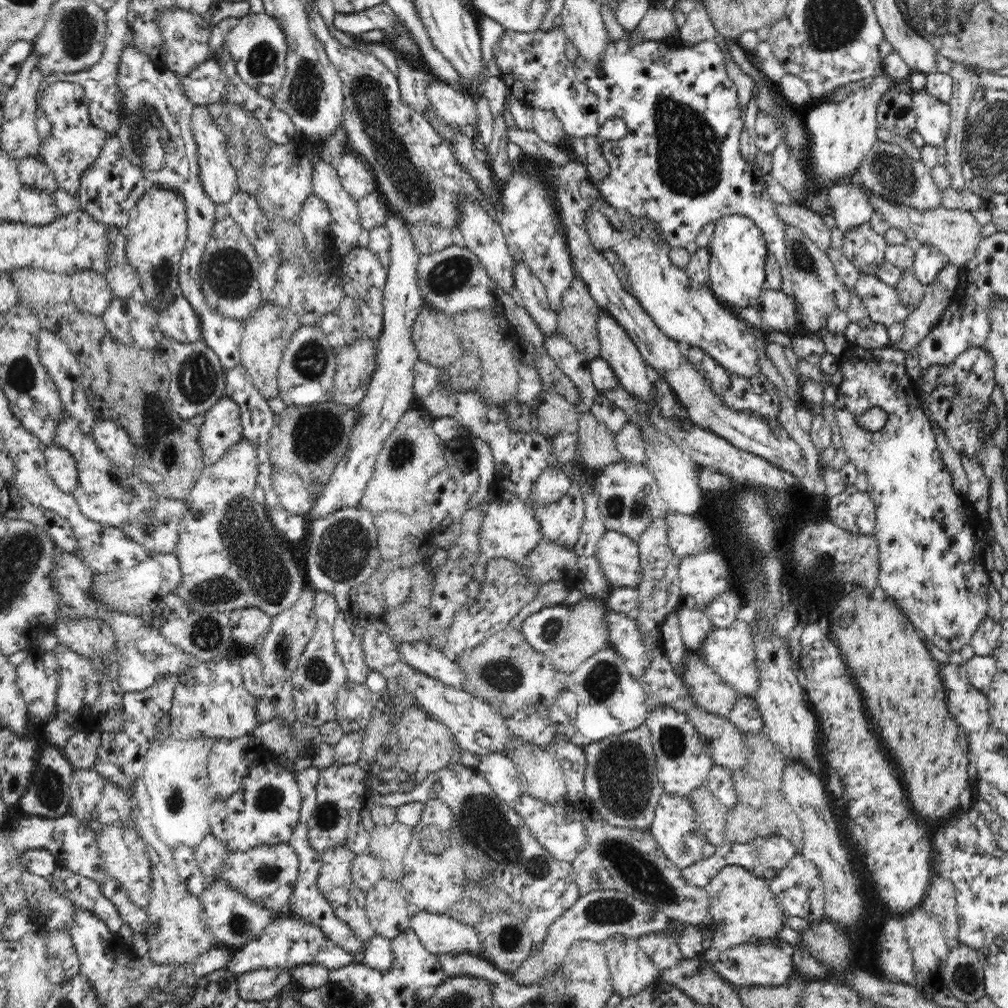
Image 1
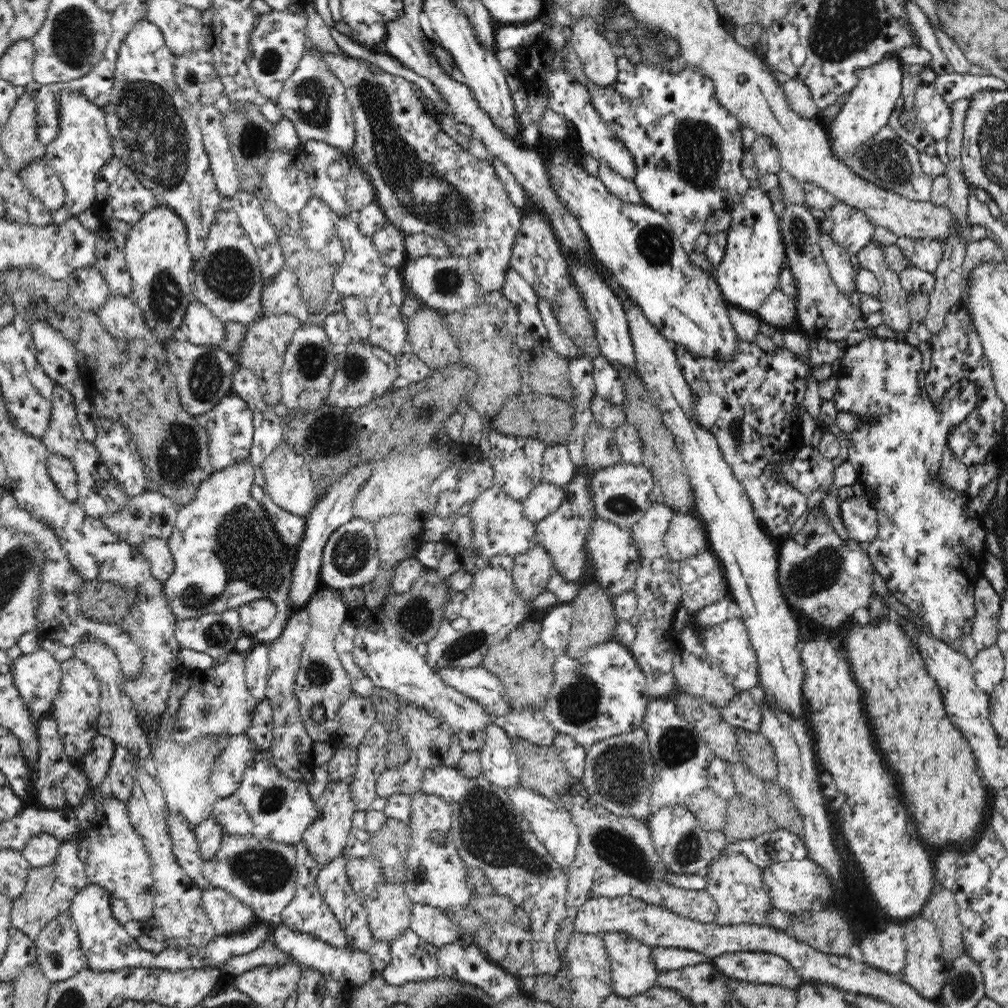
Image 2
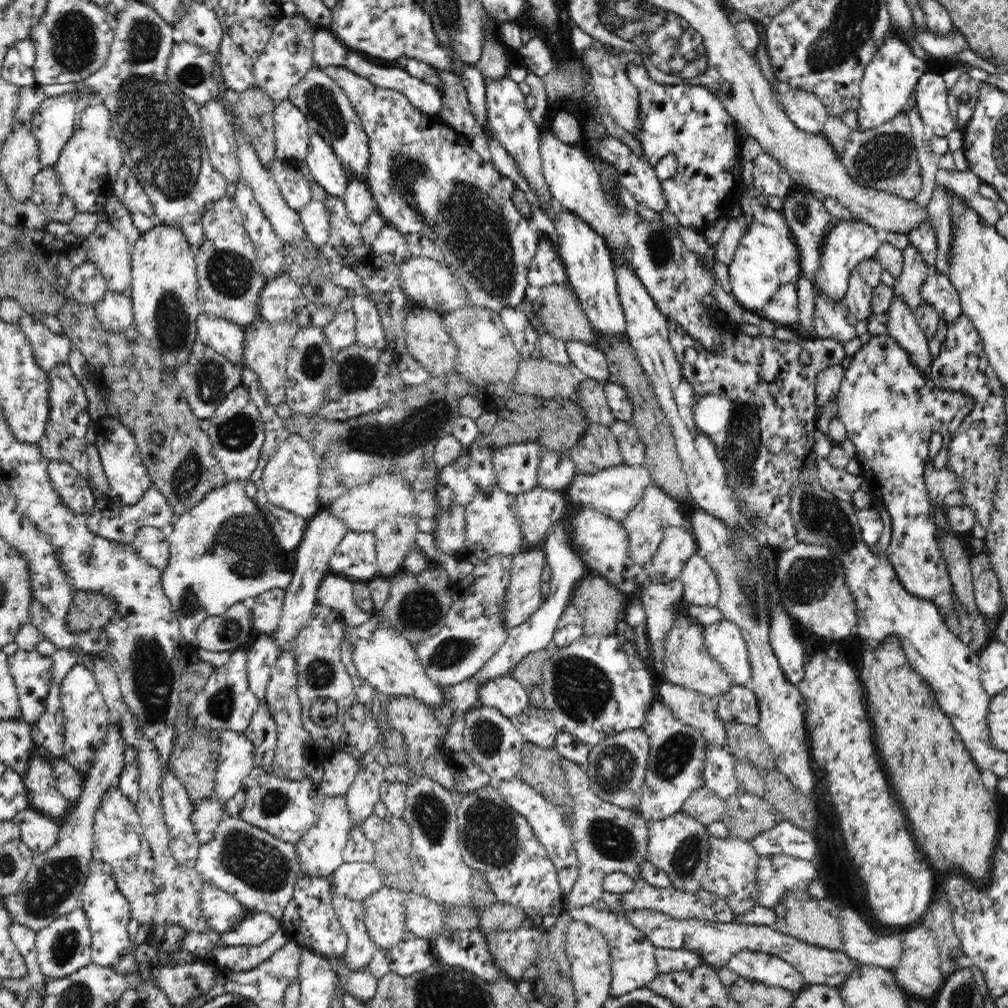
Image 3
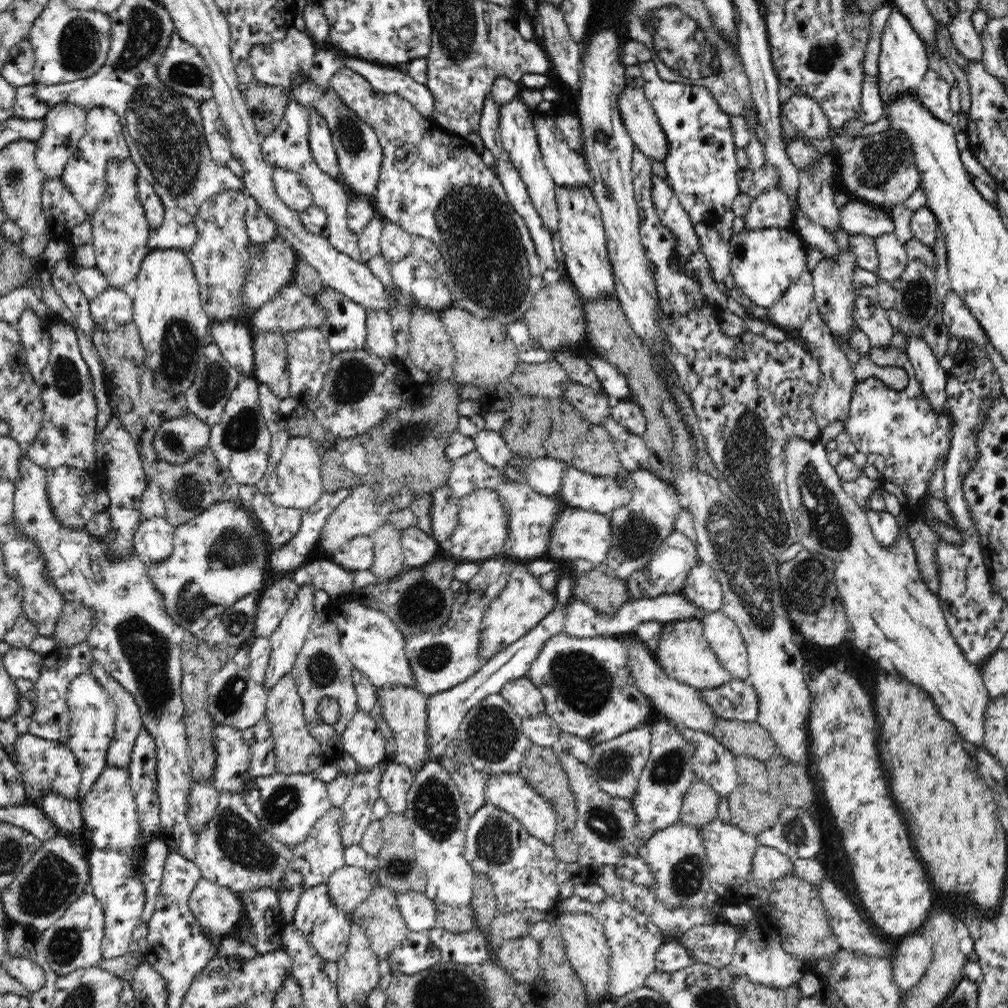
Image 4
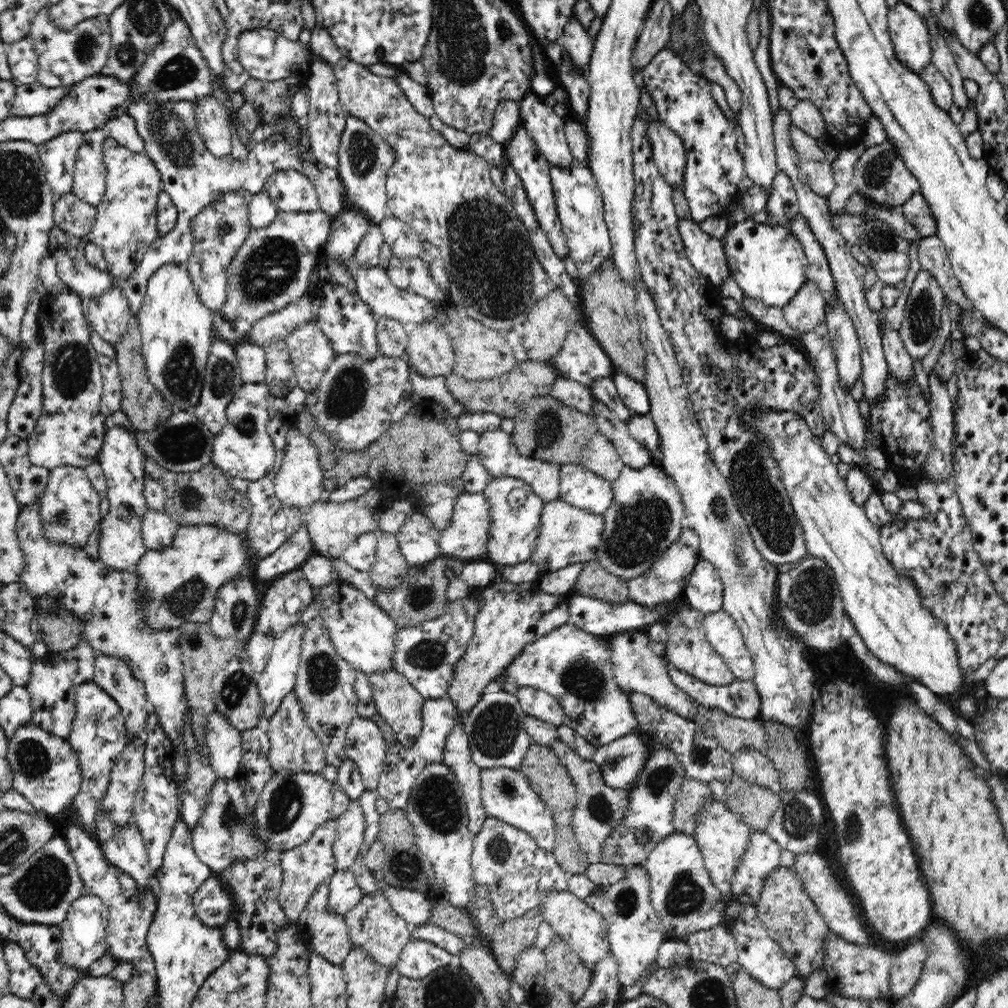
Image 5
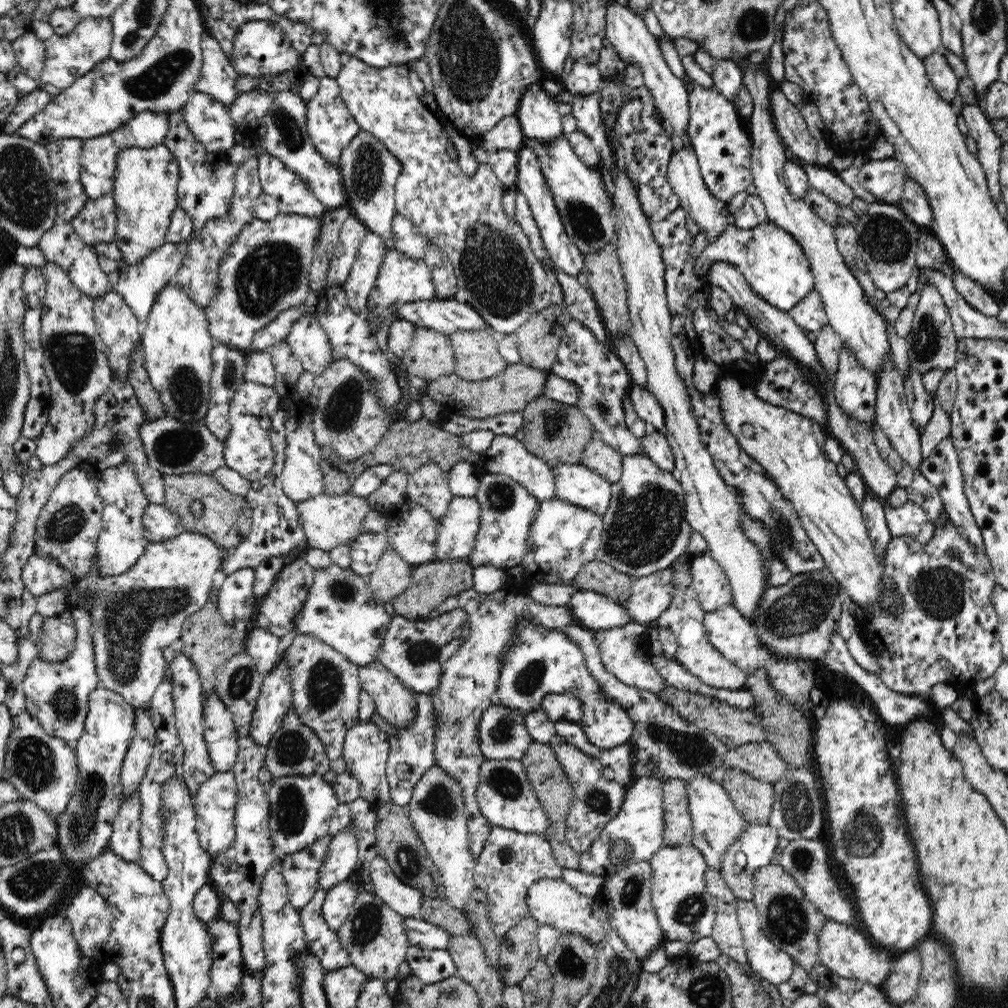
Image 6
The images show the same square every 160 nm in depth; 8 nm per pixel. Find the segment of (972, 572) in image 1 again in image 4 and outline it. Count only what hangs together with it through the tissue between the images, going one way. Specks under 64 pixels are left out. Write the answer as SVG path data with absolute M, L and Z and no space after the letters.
M892 344L882 348L870 346L869 356L876 366L896 366L906 371L909 384L904 390L898 391L870 377L856 381L850 409L843 424L858 451L866 455L874 452L884 456L885 468L878 487L894 494L909 518L919 514L921 507L932 496L928 484L937 463L946 460L953 438L953 418L948 408L942 413L932 409L904 350Z

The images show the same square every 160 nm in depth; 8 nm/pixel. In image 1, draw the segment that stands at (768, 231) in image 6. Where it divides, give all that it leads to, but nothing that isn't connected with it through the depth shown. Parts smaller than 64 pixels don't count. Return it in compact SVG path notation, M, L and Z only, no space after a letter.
M739 214L718 219L708 244L710 264L707 286L723 304L735 308L751 308L764 286L766 241L752 219Z

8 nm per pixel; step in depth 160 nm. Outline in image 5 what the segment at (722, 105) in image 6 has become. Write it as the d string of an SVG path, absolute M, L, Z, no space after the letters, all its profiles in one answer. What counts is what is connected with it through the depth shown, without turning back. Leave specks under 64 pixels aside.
M673 47L658 52L641 70L643 84L659 118L682 139L686 165L680 186L691 218L701 223L710 217L725 216L739 199L740 180L747 176L743 157L736 153L735 125L724 117L714 101L708 80L692 72Z

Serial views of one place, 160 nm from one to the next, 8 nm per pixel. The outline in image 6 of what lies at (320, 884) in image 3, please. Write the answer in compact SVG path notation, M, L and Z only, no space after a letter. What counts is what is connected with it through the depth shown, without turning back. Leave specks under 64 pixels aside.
M320 888L309 904L300 909L299 916L307 940L310 955L318 957L325 969L338 969L351 964L350 955L332 931L322 915L322 906L327 892Z

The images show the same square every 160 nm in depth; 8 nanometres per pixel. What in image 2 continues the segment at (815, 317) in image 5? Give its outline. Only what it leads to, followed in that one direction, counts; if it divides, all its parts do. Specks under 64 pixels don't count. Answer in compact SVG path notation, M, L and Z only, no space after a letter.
M776 288L757 310L758 318L774 328L785 329L797 320L796 300Z

